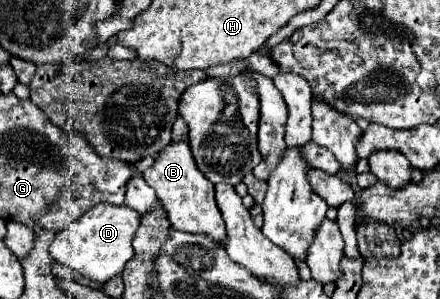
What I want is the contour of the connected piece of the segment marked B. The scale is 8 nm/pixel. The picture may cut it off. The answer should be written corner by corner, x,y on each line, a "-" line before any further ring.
177,141
177,143
165,145
157,153
153,165
147,171
143,171
143,179
147,181
149,187
155,189
157,199
161,201
163,209
167,211
173,229
187,231
187,233
203,233
203,235
209,235
211,239
215,239
219,245
223,243
225,223
223,223
221,213
215,203
215,187
197,169
187,141

